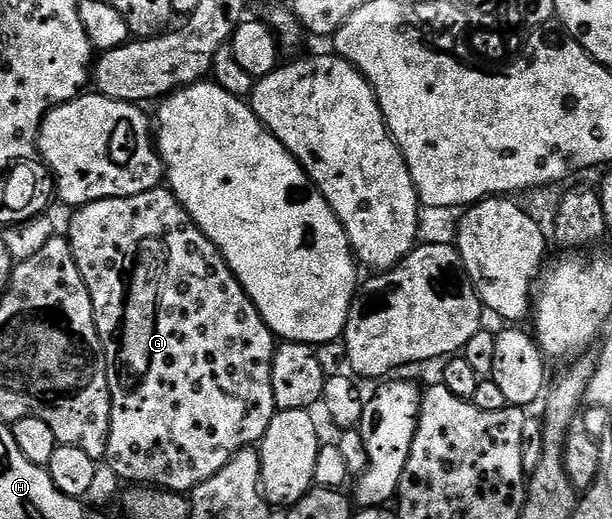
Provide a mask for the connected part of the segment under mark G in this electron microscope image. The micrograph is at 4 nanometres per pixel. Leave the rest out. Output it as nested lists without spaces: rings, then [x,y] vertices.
[[[158,188],[130,198],[99,200],[76,207],[72,214],[67,237],[75,256],[75,264],[79,264],[79,272],[91,292],[93,315],[99,340],[105,349],[109,377],[111,420],[104,461],[117,473],[122,483],[174,490],[176,494],[188,495],[199,484],[203,484],[203,480],[211,480],[211,476],[215,476],[215,472],[219,472],[219,468],[223,468],[223,464],[227,464],[231,456],[243,449],[256,447],[267,432],[273,415],[278,411],[275,392],[271,388],[275,335],[257,311],[257,305],[249,299],[247,292],[225,263],[217,245],[193,223],[172,190]]]

